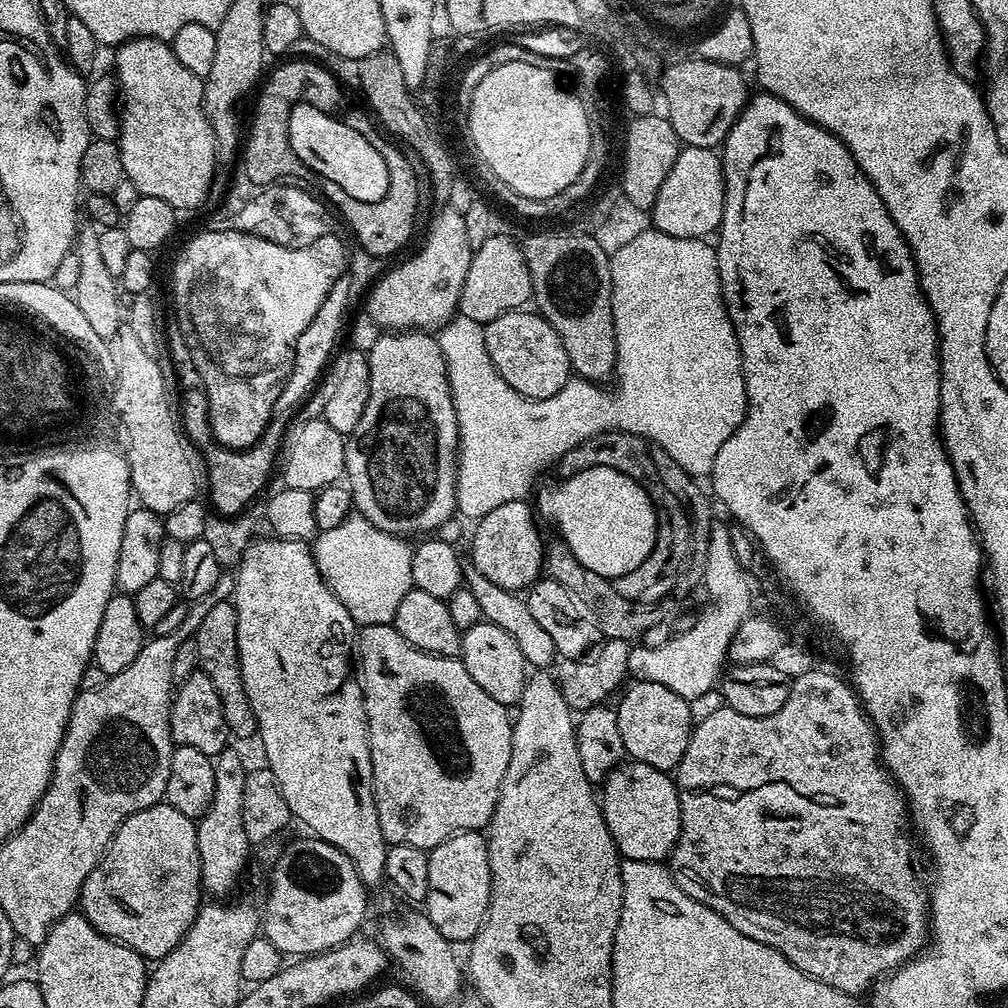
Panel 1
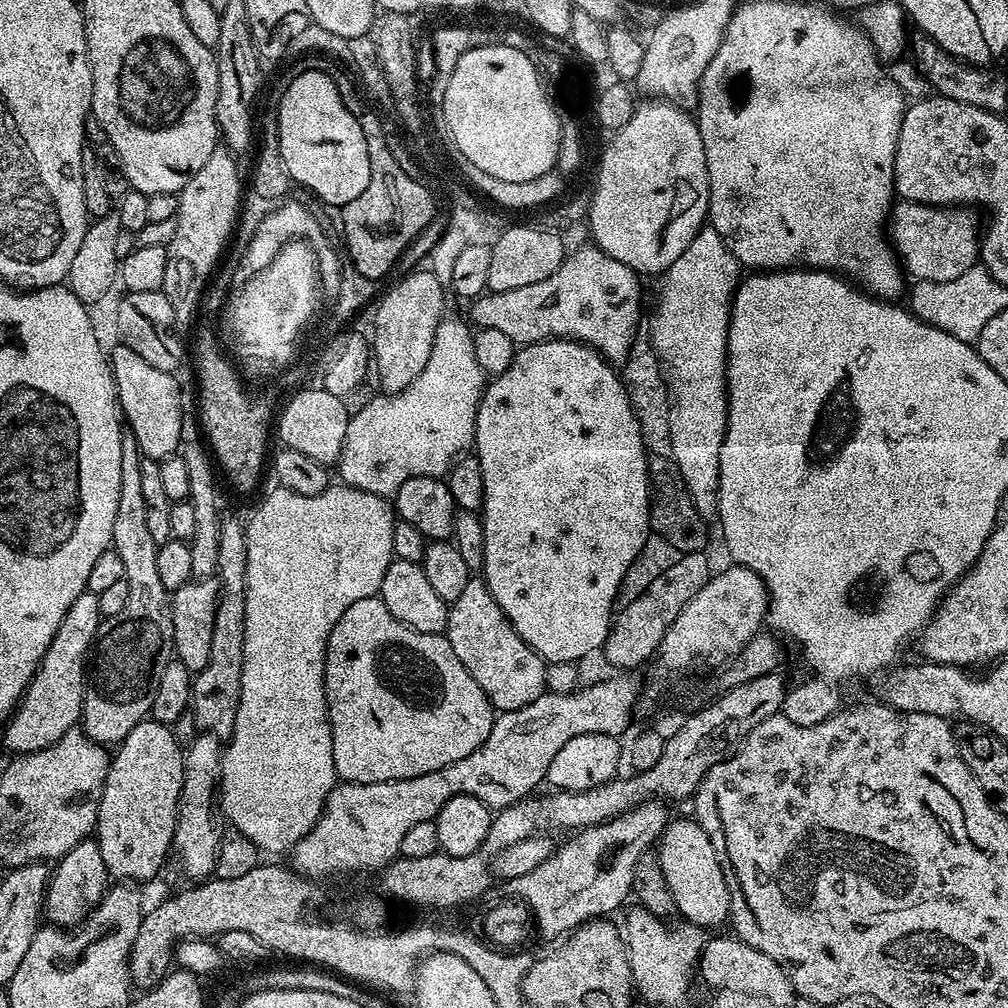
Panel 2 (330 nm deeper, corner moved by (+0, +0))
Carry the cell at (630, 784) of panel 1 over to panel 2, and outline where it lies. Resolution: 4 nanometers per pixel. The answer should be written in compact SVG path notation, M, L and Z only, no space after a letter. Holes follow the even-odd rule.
M673 819L660 836L658 855L662 862L662 875L666 877L666 886L670 886L670 894L674 894L676 911L687 923L711 930L729 919L730 890L727 889L726 878L723 876L722 856L715 852L713 843L696 820Z

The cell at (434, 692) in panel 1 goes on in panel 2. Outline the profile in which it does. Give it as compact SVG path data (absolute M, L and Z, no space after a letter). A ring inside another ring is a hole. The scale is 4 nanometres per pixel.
M379 595L362 598L362 602L354 602L338 622L334 622L334 630L330 630L330 638L326 646L324 659L324 693L328 703L328 721L332 727L332 745L334 746L334 766L337 777L350 784L373 784L374 782L390 782L418 778L422 774L430 774L430 770L442 770L442 766L450 766L458 762L458 758L466 758L473 750L478 750L482 742L486 742L486 734L490 734L494 709L486 698L482 686L474 682L470 670L458 662L458 654L454 654L454 646L450 646L447 635L435 632L426 634L398 622L390 610L380 601Z

